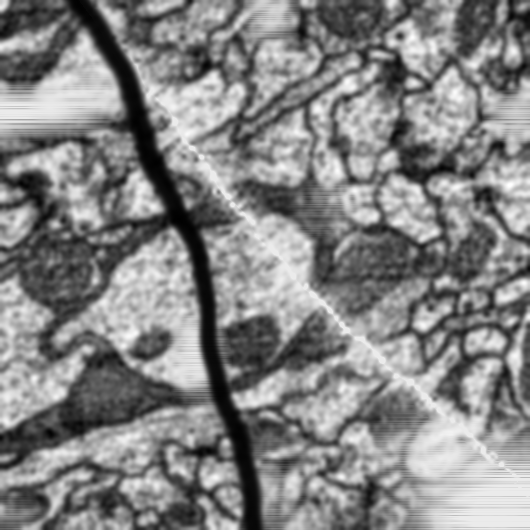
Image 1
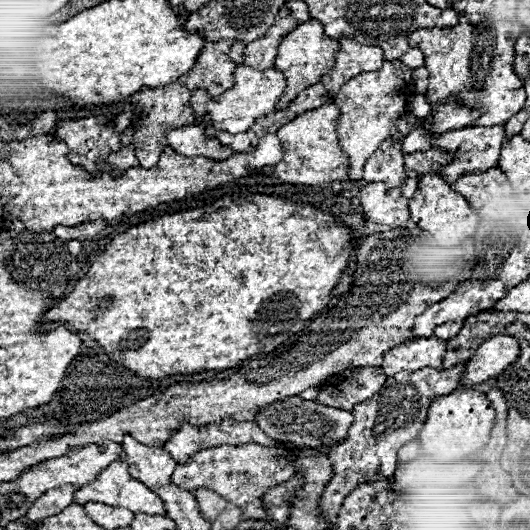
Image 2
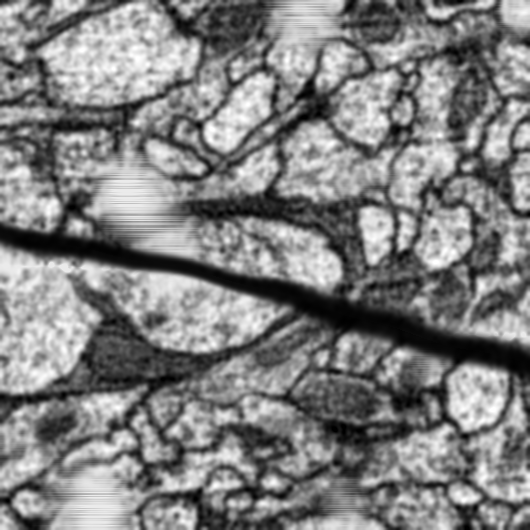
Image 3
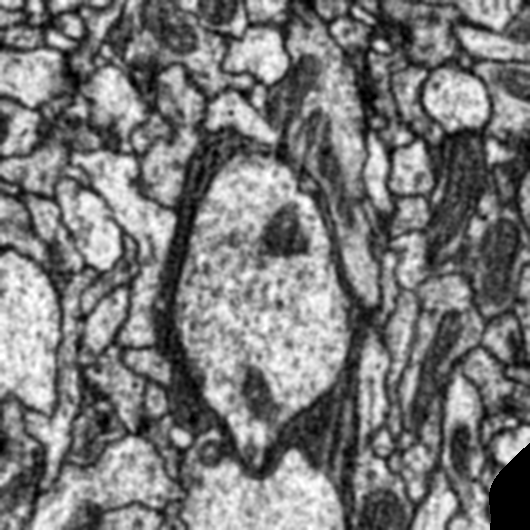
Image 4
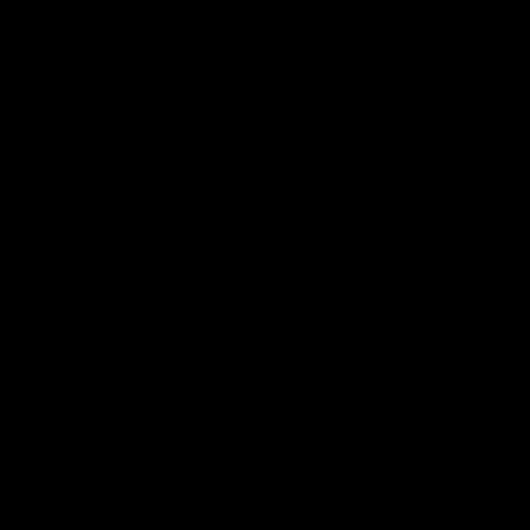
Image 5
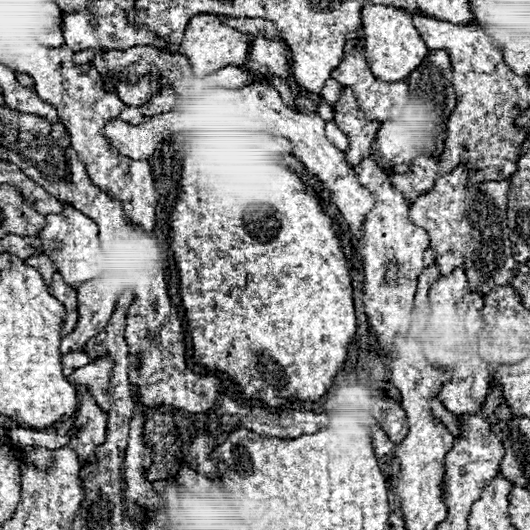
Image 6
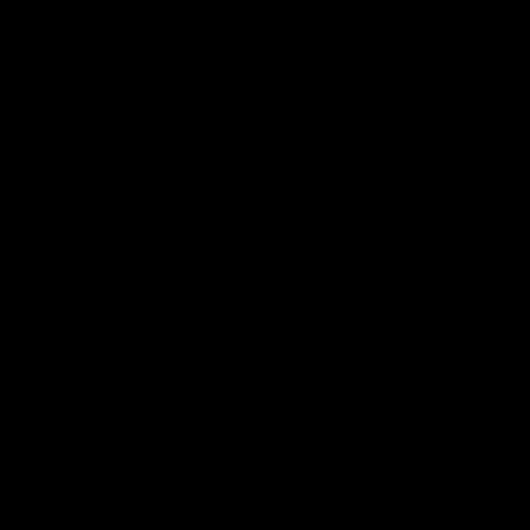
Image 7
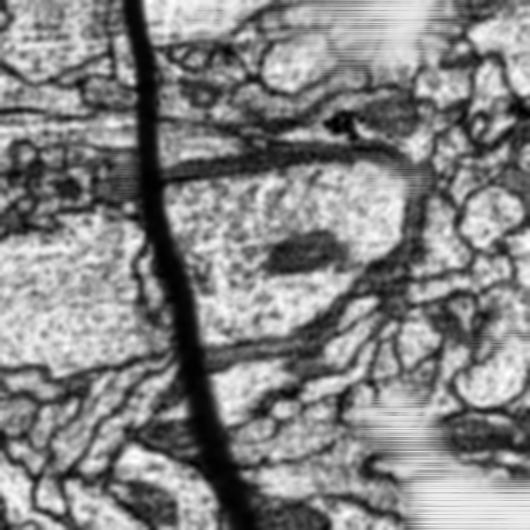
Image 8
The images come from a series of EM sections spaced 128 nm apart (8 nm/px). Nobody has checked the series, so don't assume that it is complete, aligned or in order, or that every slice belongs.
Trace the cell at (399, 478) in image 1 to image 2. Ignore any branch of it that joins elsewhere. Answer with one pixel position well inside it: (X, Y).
(410, 452)

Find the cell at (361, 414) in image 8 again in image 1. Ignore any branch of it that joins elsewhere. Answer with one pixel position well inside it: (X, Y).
(405, 349)

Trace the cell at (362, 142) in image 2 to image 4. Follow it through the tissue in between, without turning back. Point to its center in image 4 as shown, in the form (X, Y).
(115, 106)

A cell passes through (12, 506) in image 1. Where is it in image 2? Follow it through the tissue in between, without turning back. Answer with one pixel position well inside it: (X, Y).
(12, 500)

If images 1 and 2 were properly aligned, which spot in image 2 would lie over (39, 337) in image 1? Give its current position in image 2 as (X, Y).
(19, 333)

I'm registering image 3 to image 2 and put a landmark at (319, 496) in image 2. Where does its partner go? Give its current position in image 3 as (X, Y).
(332, 477)

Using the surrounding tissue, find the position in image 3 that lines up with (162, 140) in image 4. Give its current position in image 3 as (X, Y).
(348, 154)

